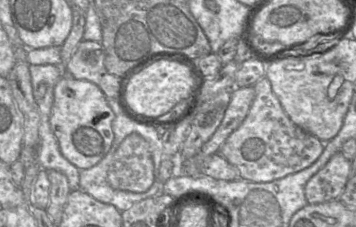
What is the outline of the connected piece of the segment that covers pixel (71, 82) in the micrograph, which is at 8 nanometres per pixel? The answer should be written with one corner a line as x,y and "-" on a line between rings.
64,71
54,87
50,126
61,153
68,161
79,170
89,169
99,163
114,141
112,127
114,117
107,97
96,84
75,79

